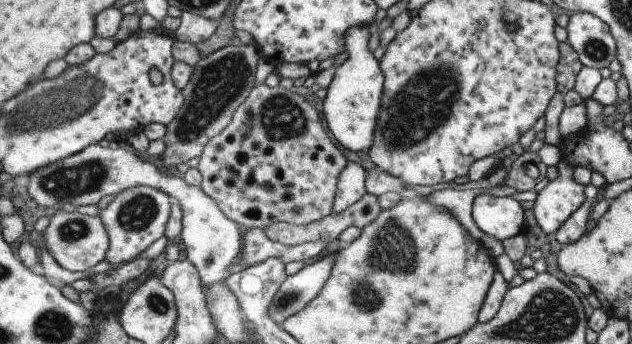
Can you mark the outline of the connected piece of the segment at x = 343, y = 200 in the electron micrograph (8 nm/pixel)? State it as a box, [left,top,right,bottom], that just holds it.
[335,162,368,213]

